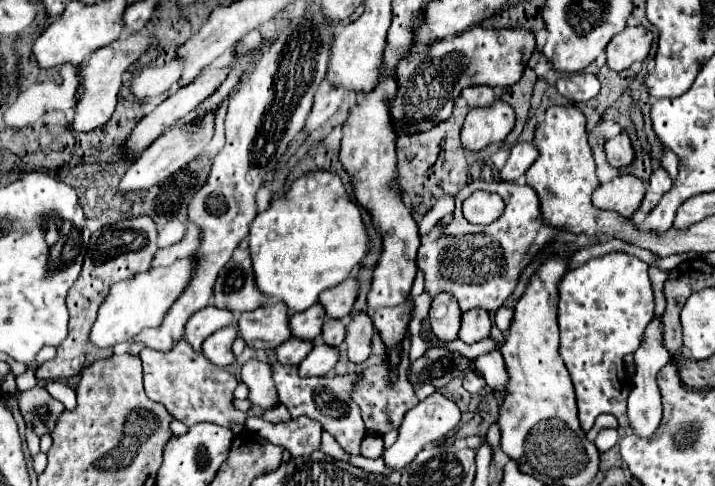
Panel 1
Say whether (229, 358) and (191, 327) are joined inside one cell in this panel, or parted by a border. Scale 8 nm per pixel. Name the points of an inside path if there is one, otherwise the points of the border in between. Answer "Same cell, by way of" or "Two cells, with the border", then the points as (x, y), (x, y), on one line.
Two cells, with the border (201, 353), (202, 344), (208, 336), (224, 329), (226, 326), (234, 326)

